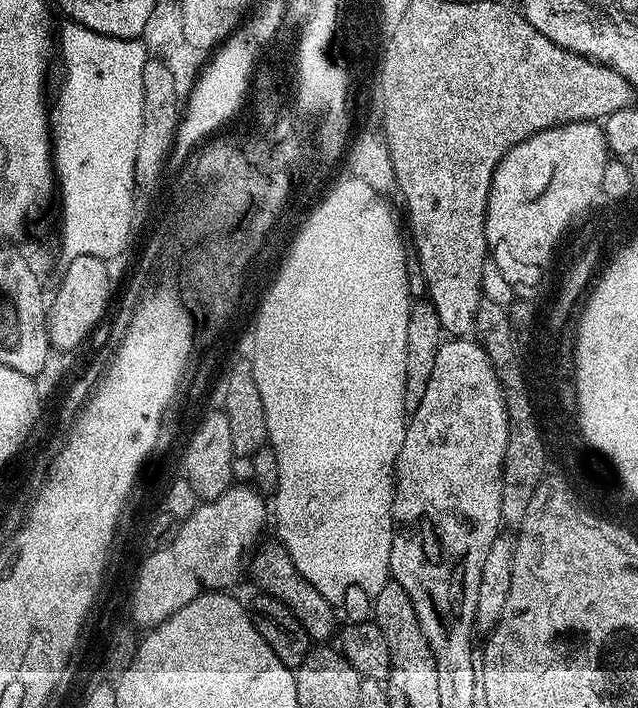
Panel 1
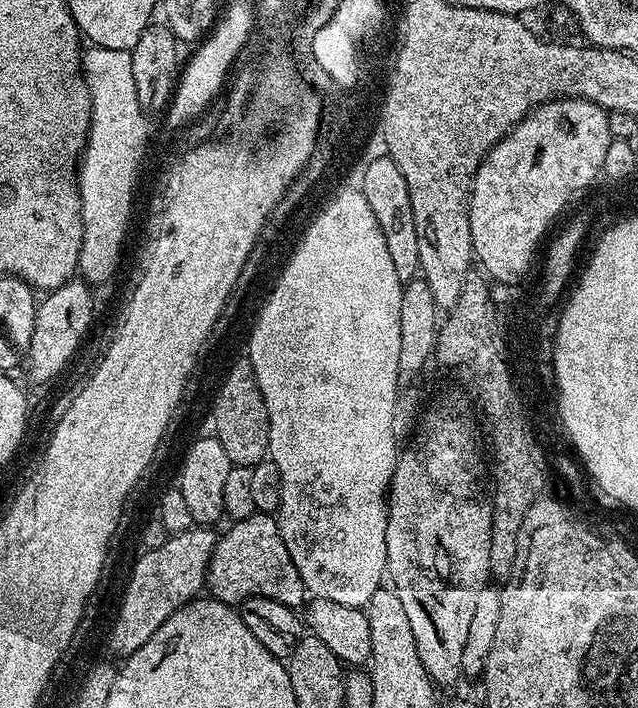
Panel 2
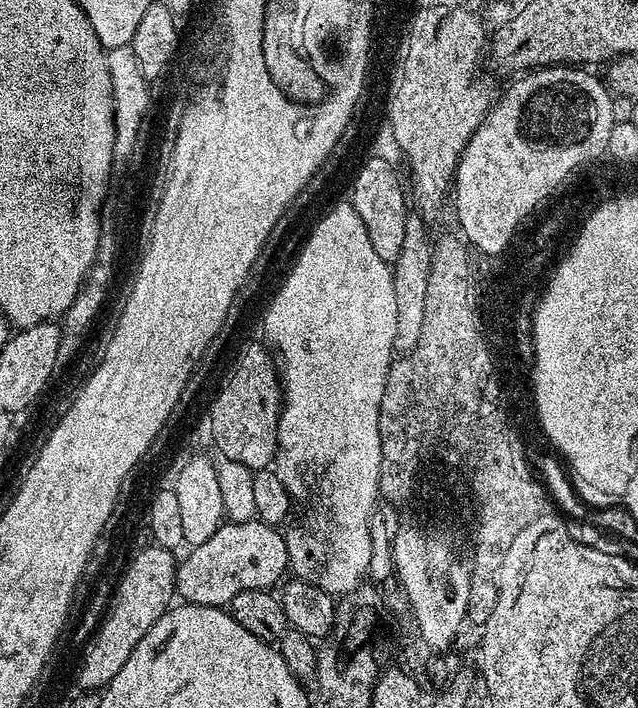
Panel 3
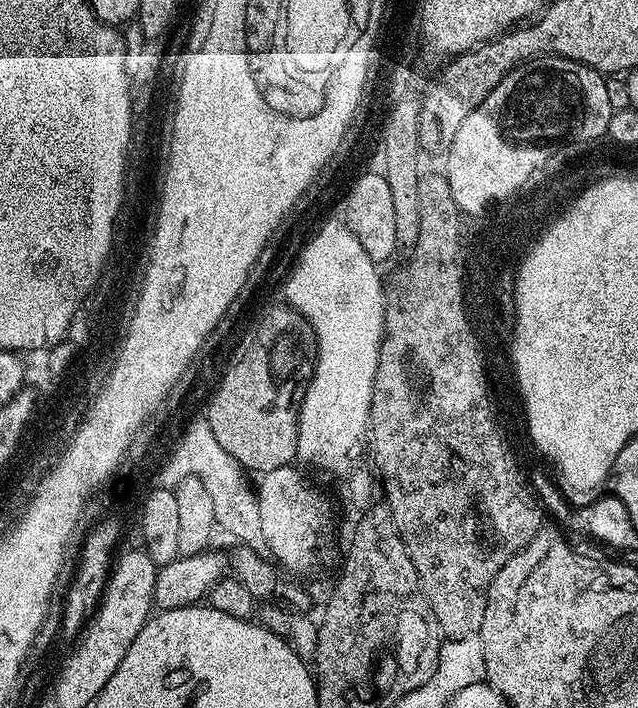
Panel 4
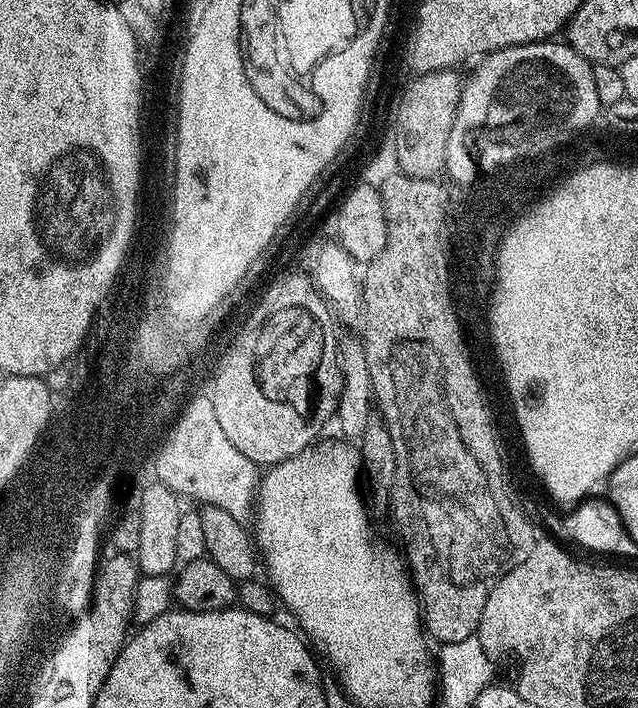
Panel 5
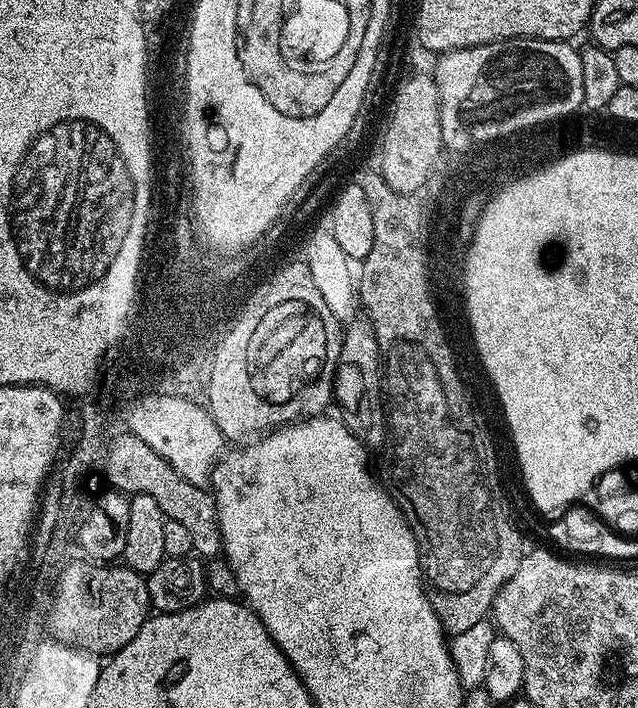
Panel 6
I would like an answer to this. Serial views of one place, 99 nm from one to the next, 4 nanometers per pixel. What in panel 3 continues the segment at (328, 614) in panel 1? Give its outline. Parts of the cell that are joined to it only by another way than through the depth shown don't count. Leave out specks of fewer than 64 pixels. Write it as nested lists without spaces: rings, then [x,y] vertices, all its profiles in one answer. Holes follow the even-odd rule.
[[[259,518],[238,523],[225,522],[218,530],[214,530],[212,537],[206,538],[206,542],[195,545],[189,552],[192,553],[176,565],[176,596],[186,604],[224,608],[231,605],[233,598],[237,594],[242,594],[242,590],[275,589],[289,571],[288,551],[283,531]]]

